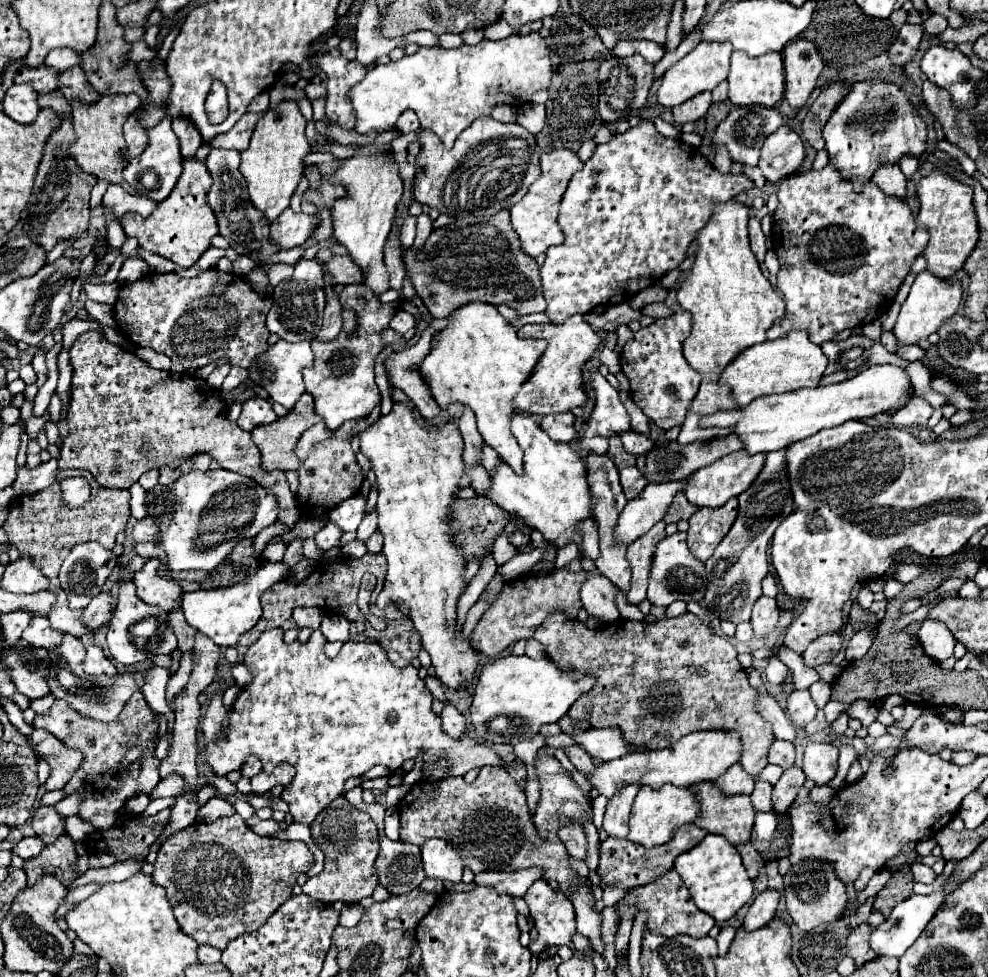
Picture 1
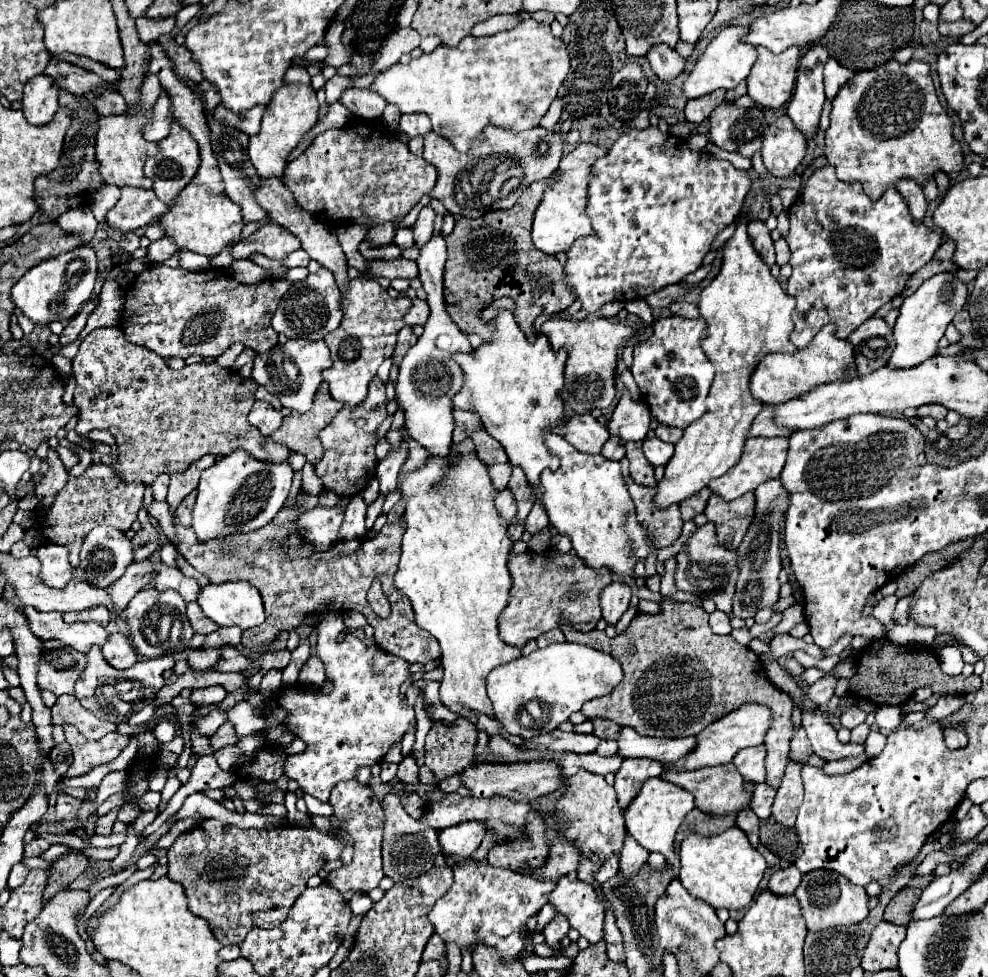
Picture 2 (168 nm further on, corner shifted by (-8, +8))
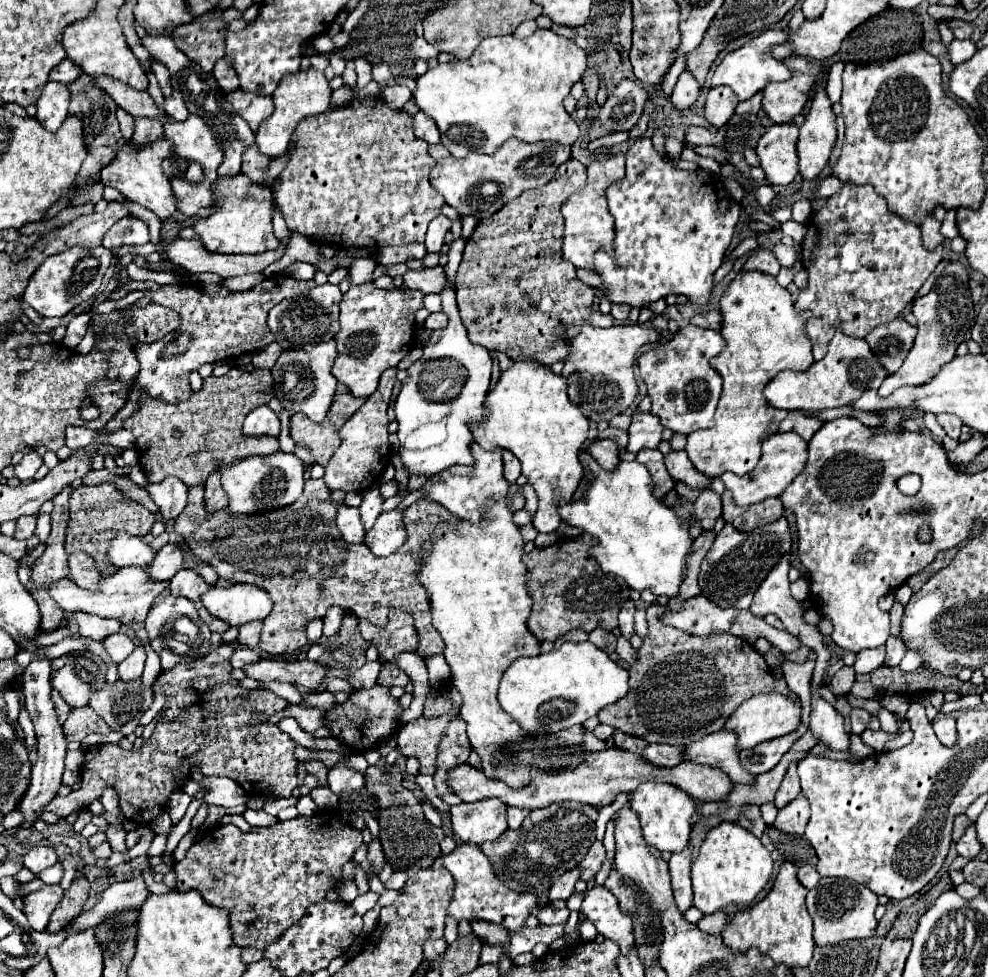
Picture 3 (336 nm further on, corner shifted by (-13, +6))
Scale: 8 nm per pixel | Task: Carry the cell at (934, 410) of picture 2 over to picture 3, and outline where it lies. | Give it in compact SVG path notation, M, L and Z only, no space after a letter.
M937 414L937 422L943 426L943 430L947 432L947 436L951 436L955 440L959 438L961 426L963 426L963 422L959 418L955 418L953 414Z

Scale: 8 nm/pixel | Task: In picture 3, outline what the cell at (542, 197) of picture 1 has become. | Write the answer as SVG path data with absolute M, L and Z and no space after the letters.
M623 152L603 156L603 160L601 158L591 160L589 166L587 166L585 188L573 192L571 198L567 198L561 206L561 214L563 214L563 220L565 220L561 256L565 260L573 262L577 268L591 270L591 258L593 258L595 250L601 248L601 246L611 248L611 242L615 238L615 226L613 226L613 218L609 214L609 208L607 208L605 190L607 190L611 180L623 178L623 174L625 174L625 154Z

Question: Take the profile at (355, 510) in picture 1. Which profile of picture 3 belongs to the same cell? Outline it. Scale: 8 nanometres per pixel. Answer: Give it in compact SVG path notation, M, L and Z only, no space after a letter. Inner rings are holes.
M449 280L439 296L441 312L447 314L449 322L443 330L431 334L429 342L423 346L423 358L407 368L407 378L403 380L395 402L395 418L399 422L399 458L409 476L431 476L453 464L475 462L469 452L469 444L473 442L471 422L477 422L483 416L481 406L491 382L493 360L487 348L477 346L467 338L467 330L459 318L455 290ZM441 358L459 364L425 364Z

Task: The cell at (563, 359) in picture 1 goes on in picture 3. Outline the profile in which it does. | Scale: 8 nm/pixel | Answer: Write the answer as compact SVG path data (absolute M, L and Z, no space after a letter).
M615 324L611 328L593 326L573 326L567 328L569 358L563 366L563 374L577 374L577 380L567 388L569 400L589 418L589 420L611 420L613 416L625 412L639 388L633 376L633 364L637 352L643 344L657 342L659 332L655 328L645 328L639 324Z

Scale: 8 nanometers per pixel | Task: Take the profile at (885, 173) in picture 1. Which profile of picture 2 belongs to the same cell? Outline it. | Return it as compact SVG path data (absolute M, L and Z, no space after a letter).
M900 180L896 184L896 190L902 194L902 198L906 200L908 208L910 208L910 214L914 218L914 222L922 222L924 220L924 214L926 214L926 198L924 198L924 192L922 188L914 182L914 180Z

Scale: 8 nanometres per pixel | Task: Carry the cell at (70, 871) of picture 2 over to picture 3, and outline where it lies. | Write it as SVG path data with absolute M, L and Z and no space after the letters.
M85 876L75 878L71 888L65 890L61 902L53 910L51 920L47 924L47 932L59 932L61 928L65 928L65 924L69 924L81 912L85 900L87 900L87 892L89 892L87 878Z

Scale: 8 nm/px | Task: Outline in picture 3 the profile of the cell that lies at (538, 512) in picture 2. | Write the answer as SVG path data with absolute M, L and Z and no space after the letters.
M535 358L513 360L507 370L501 370L495 388L487 392L483 410L483 420L473 426L475 442L485 450L511 450L519 458L523 474L539 496L533 526L537 532L555 532L561 524L557 514L559 494L569 498L583 478L577 452L589 430L587 418L567 398L567 378L557 376Z

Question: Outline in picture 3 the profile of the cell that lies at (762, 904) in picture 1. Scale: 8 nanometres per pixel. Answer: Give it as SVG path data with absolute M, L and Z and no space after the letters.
M805 864L805 866L801 866L799 870L797 870L797 878L799 878L799 882L807 888L807 890L811 890L817 882L819 882L819 874L817 874L817 870L811 866L811 864Z

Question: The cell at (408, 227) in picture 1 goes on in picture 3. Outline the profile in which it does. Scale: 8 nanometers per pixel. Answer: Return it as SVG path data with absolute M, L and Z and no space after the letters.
M437 216L435 220L431 220L429 230L427 230L427 238L425 238L425 246L427 252L439 252L443 242L445 242L445 234L451 228L451 220L447 216Z

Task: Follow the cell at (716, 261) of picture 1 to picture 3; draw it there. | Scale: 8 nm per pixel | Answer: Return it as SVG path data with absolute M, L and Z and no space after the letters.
M741 270L725 288L719 300L719 312L723 318L721 336L727 346L719 356L711 358L711 366L723 378L715 426L691 432L685 446L695 470L707 478L717 478L723 472L743 476L757 466L761 442L777 432L779 422L787 414L763 398L765 384L785 368L805 370L815 362L811 342L803 334L805 314L795 310L791 294L771 274Z

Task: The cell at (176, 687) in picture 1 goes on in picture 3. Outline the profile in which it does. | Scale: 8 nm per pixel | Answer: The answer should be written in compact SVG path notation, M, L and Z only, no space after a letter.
M247 622L243 626L239 626L239 636L237 636L237 642L245 648L257 648L257 642L259 642L259 634L261 634L261 622Z

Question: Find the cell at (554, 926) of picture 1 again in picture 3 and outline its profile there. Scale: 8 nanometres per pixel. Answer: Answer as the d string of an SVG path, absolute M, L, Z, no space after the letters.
M593 886L591 890L585 890L583 894L581 912L587 920L591 920L597 928L597 932L603 938L609 938L621 946L621 952L627 954L627 950L635 944L633 942L633 926L631 918L627 914L621 914L619 904L615 902L615 896L611 896L605 886Z

